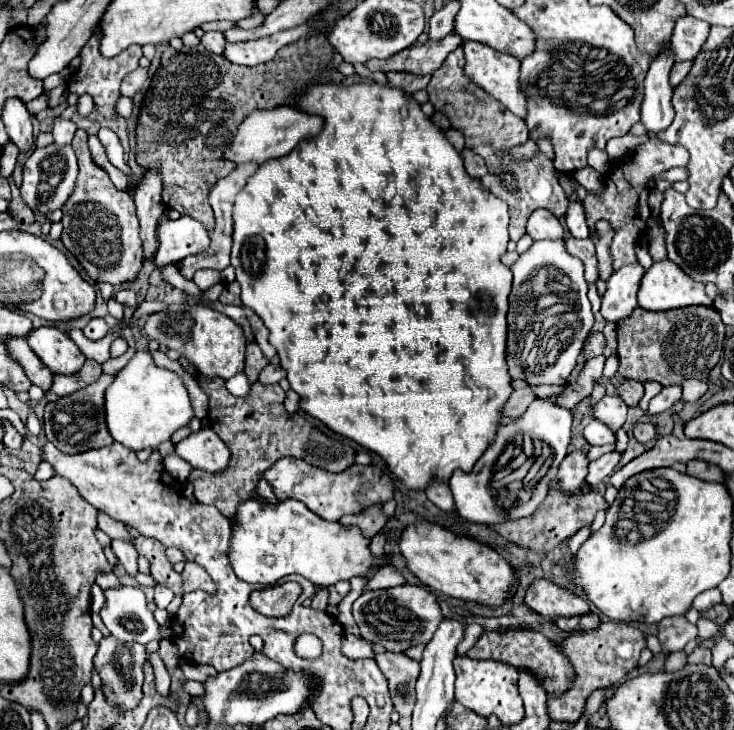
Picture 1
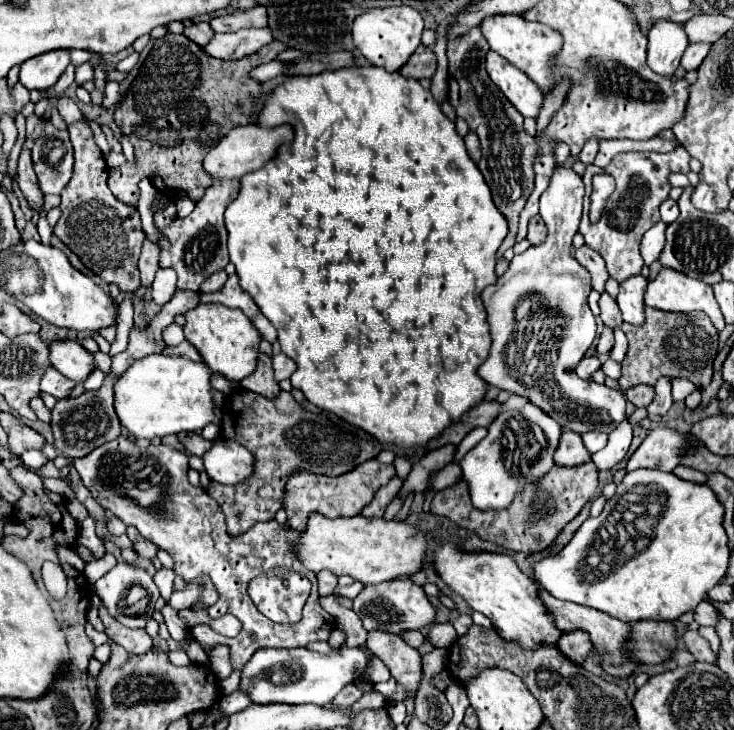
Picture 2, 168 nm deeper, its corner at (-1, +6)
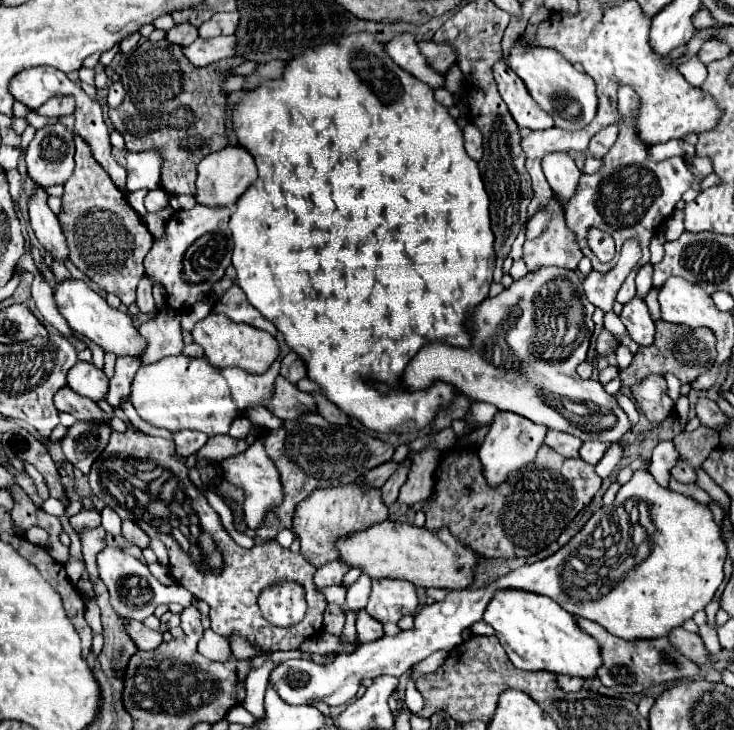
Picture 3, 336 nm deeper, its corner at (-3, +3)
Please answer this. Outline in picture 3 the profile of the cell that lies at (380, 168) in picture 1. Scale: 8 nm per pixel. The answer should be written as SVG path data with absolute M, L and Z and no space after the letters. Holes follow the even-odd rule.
M353 33L353 35L345 37L339 45L327 43L327 45L315 47L315 49L307 49L307 51L301 53L299 57L291 59L281 79L261 83L257 89L249 91L249 93L237 103L237 107L233 109L233 125L235 125L235 133L237 133L239 145L243 145L245 149L249 149L249 153L255 157L255 163L257 163L257 169L259 169L257 181L239 197L237 209L233 211L231 221L229 221L231 237L233 237L233 243L235 243L232 252L232 265L237 269L237 285L245 291L247 301L249 301L265 319L269 319L269 321L283 333L285 343L289 345L289 349L291 349L293 353L297 353L297 355L305 361L307 377L309 377L313 383L317 383L317 385L321 387L321 393L323 393L331 403L335 403L347 417L357 419L363 427L367 427L367 429L371 429L371 431L377 431L377 433L397 433L397 435L403 435L403 433L417 433L417 431L423 431L423 429L427 429L427 427L433 427L439 409L451 405L453 399L459 395L459 391L457 391L451 383L441 383L441 381L437 381L437 383L433 383L433 385L427 387L427 389L411 391L411 393L409 393L409 391L405 391L405 389L401 387L399 381L401 381L401 377L403 377L405 367L407 367L409 361L415 357L415 353L417 353L421 347L429 345L429 343L435 343L435 341L437 341L437 343L447 343L447 345L455 345L455 347L461 347L461 349L467 349L467 347L473 345L473 331L471 331L471 327L469 327L469 319L471 319L475 307L489 295L489 285L491 285L491 281L493 281L493 269L495 269L495 259L497 259L495 247L493 247L493 245L495 245L495 237L493 237L491 219L489 219L489 197L487 197L487 191L485 191L485 187L483 187L483 179L481 179L477 161L471 159L471 157L465 153L465 149L463 149L463 131L457 127L457 123L455 123L455 119L449 115L447 107L443 107L441 103L437 103L437 101L433 99L433 89L431 89L427 83L423 83L423 81L415 79L413 75L409 75L407 71L403 71L401 67L397 67L397 65L389 59L389 55L385 53L383 43L375 41L375 37L373 37L371 33ZM379 385L385 385L389 391L387 391L387 393L381 393L381 391L379 391Z

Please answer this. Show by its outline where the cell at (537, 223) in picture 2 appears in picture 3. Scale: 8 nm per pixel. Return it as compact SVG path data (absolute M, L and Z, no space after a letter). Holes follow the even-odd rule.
M551 199L551 203L545 209L541 209L539 213L535 213L531 217L531 221L527 223L527 239L525 239L525 245L523 245L523 259L529 267L529 271L535 271L535 269L547 267L547 265L577 269L577 263L579 263L581 257L583 257L583 253L581 253L573 233L565 225L565 217L563 217L559 203Z

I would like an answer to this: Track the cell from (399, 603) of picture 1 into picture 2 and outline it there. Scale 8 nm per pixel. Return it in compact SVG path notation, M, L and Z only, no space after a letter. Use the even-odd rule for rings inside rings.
M407 578L365 586L361 594L353 600L353 610L363 620L365 630L383 630L383 632L393 632L393 634L401 634L405 630L427 628L433 624L433 618L435 618L435 610L431 602L427 600L423 588Z

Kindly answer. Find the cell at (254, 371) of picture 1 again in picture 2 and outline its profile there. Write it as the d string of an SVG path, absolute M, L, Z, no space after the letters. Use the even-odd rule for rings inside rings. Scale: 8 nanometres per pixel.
M261 354L261 356L259 356L257 370L255 370L251 376L247 376L247 378L241 382L241 386L243 386L245 390L251 390L251 392L255 392L255 394L261 394L261 396L265 396L265 398L269 398L269 400L277 398L279 392L281 392L281 388L279 388L279 382L273 378L271 358L265 356L265 354Z

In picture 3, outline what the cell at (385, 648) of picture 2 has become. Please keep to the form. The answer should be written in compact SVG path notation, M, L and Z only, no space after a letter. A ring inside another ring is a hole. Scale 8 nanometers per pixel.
M359 611L357 615L357 639L359 643L371 643L385 637L383 625L377 623L373 617L369 617L365 611Z

